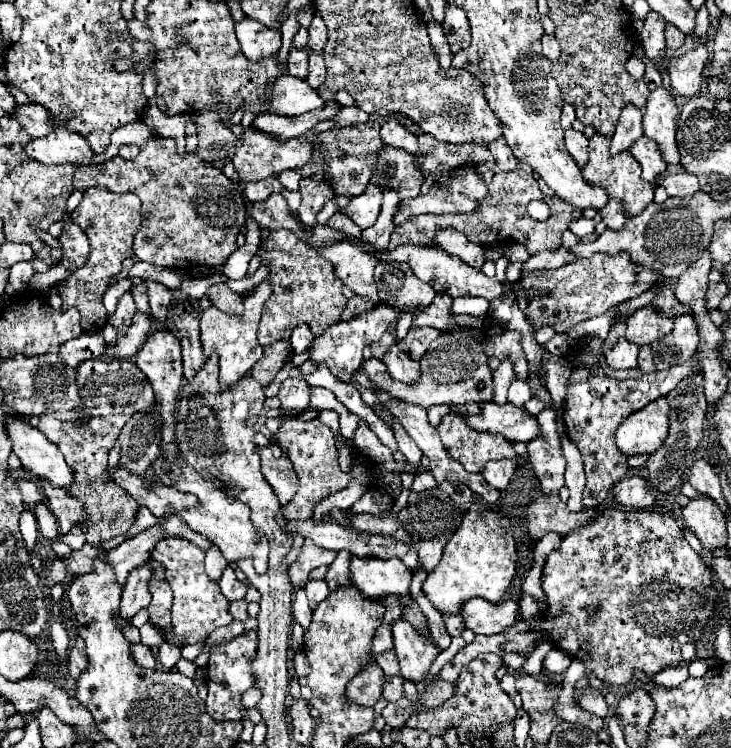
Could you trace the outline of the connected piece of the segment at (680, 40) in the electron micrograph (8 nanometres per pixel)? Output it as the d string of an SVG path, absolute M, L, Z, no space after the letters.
M672 24L666 26L666 46L668 48L680 48L684 44L684 40L686 40L686 36L676 26L672 26Z

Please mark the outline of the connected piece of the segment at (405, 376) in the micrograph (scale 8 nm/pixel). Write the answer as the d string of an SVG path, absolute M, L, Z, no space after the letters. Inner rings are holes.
M392 346L382 360L388 366L388 374L394 380L408 382L408 384L414 384L416 380L420 380L420 364L410 360L410 356L404 356L404 352L398 346Z

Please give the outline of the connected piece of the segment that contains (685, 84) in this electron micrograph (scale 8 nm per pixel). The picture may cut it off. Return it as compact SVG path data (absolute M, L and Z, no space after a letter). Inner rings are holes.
M700 46L698 50L690 50L680 58L670 58L670 84L678 96L692 98L702 90L702 72L708 62L708 50Z

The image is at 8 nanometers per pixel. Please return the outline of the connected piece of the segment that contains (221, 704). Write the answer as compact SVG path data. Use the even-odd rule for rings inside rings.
M256 630L244 632L226 644L214 646L208 660L208 698L206 698L206 712L216 722L230 722L230 720L244 720L242 712L246 710L240 696L256 684L256 674L252 672L252 656L256 656Z

